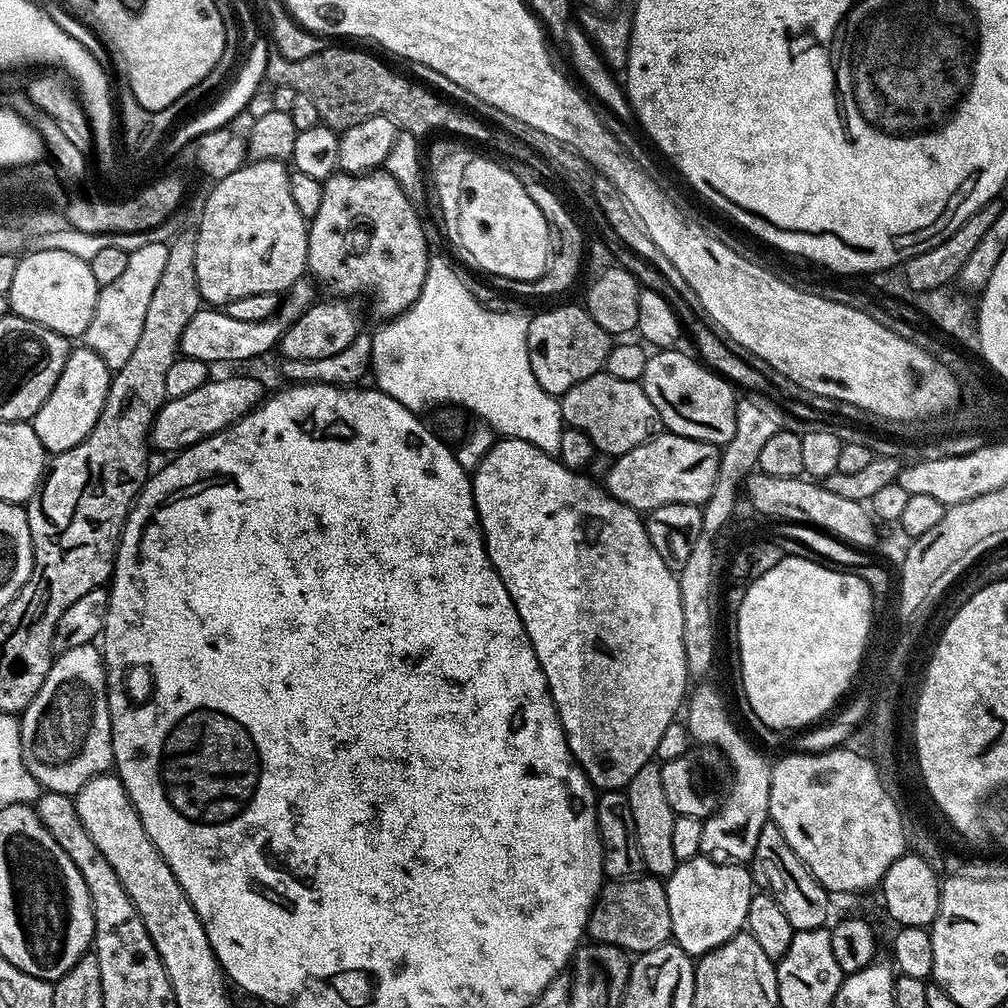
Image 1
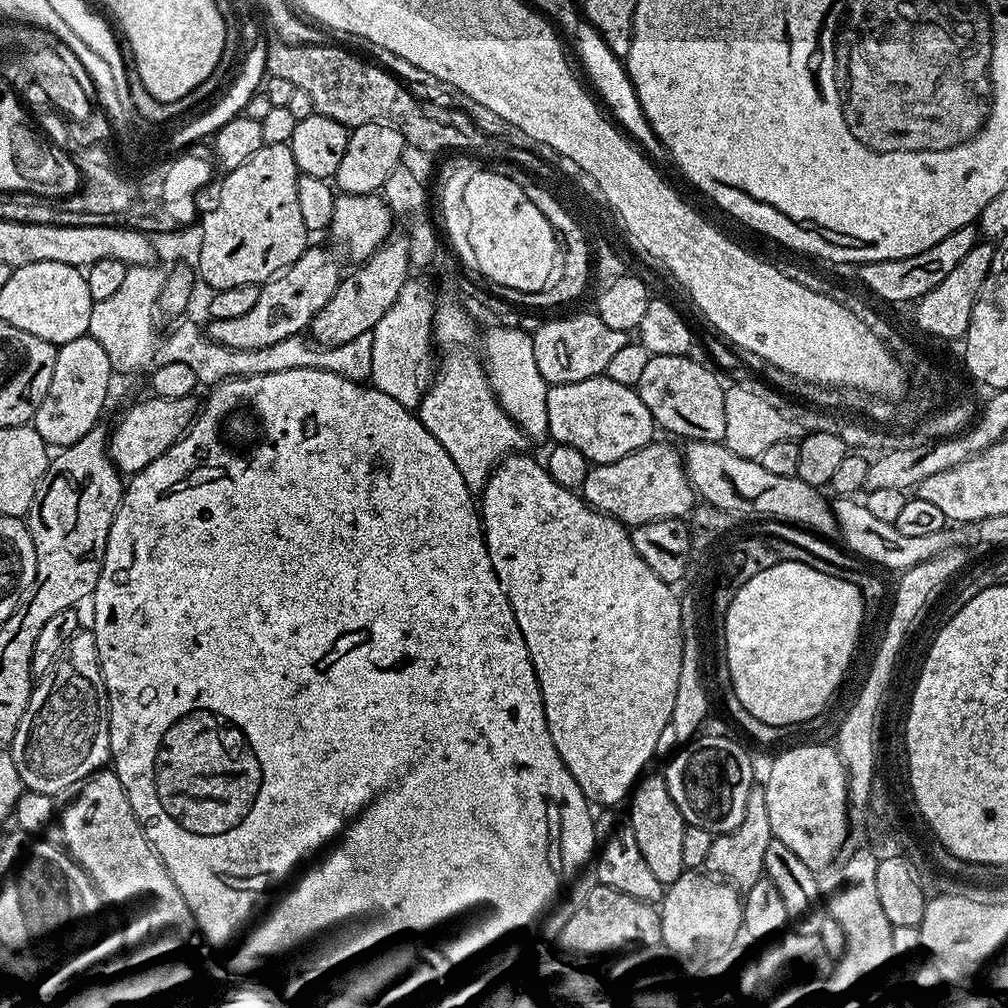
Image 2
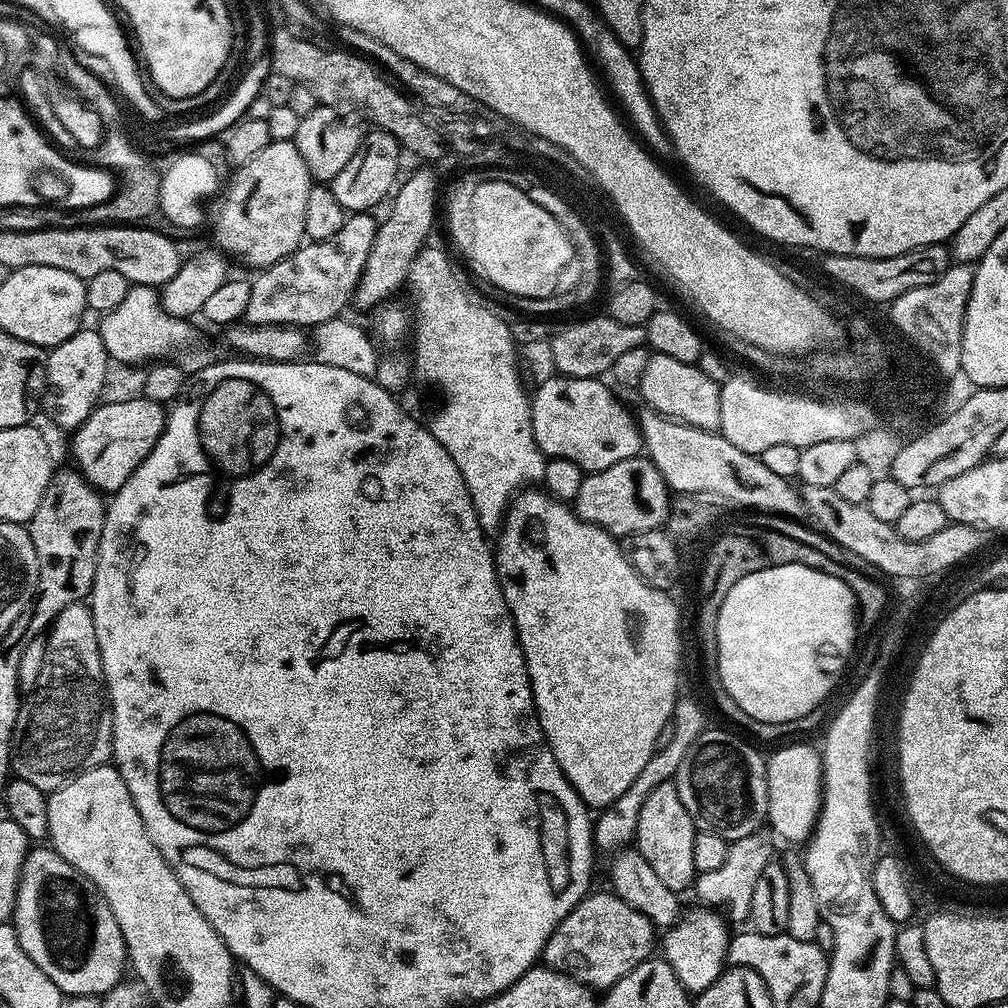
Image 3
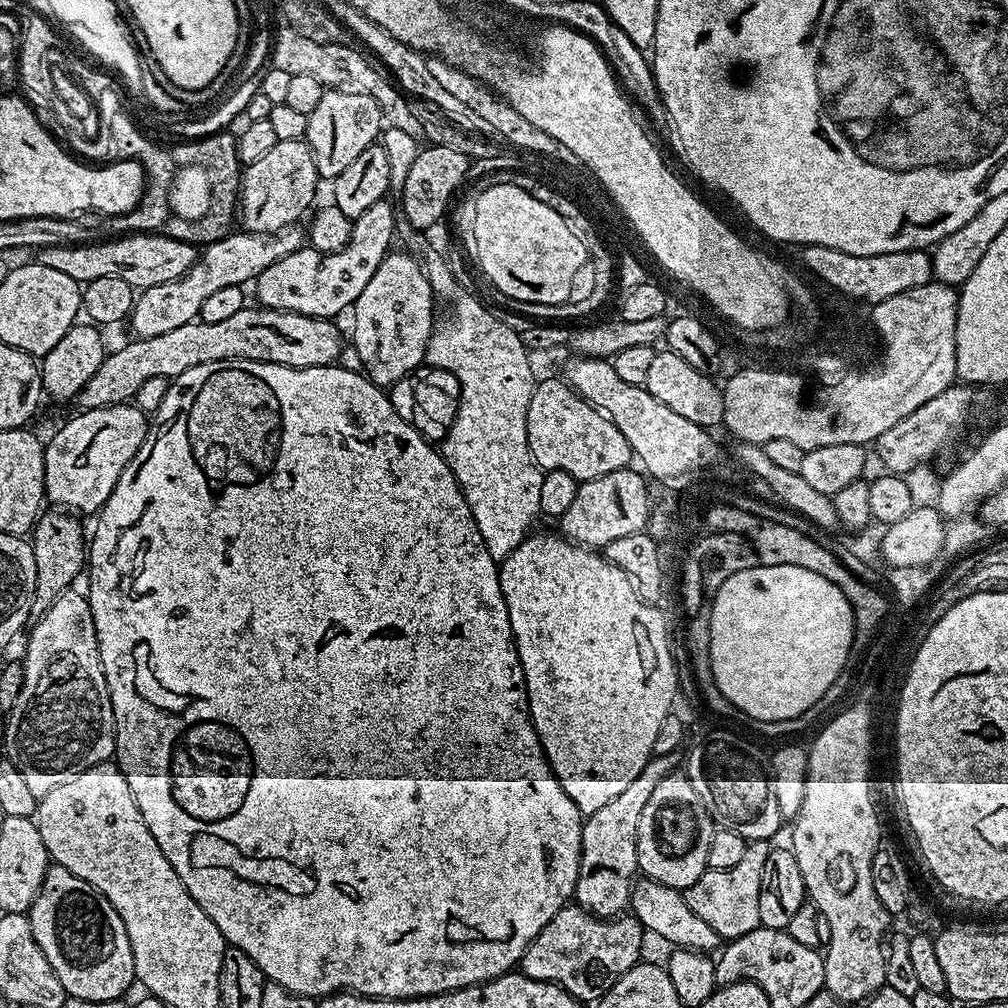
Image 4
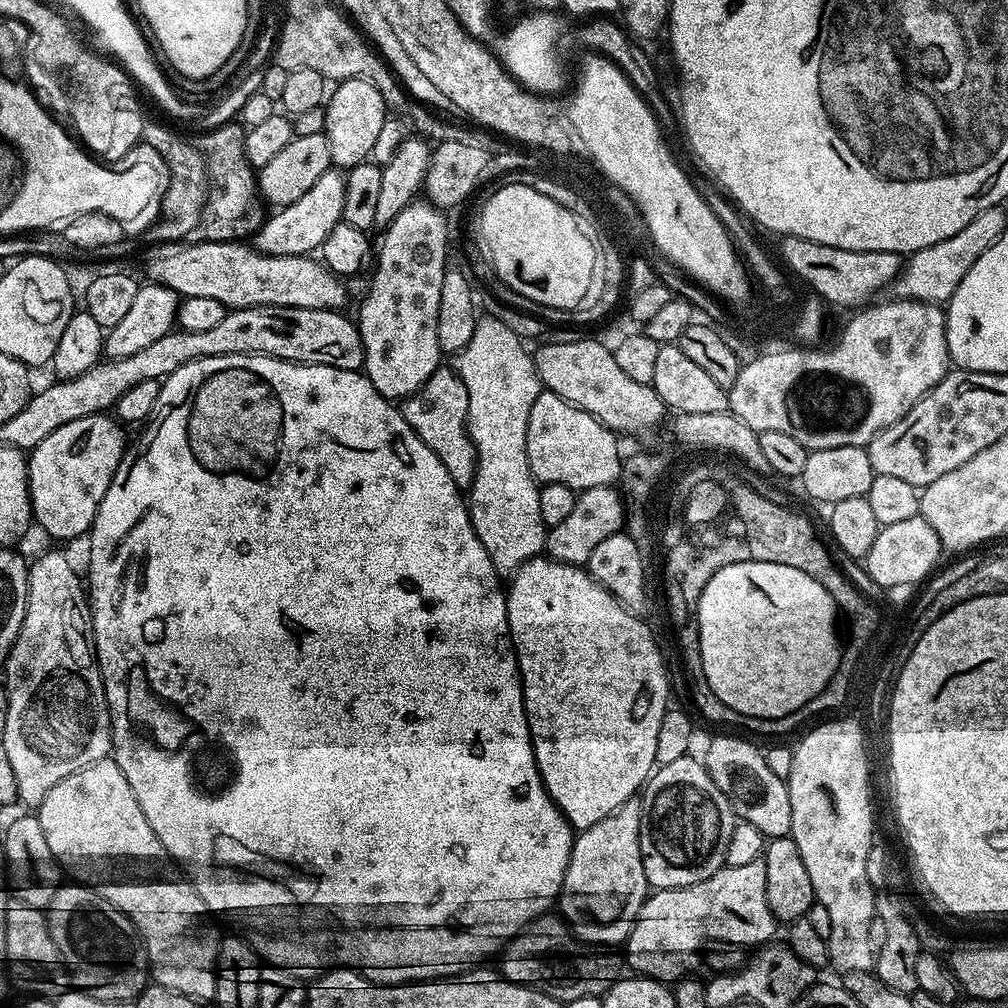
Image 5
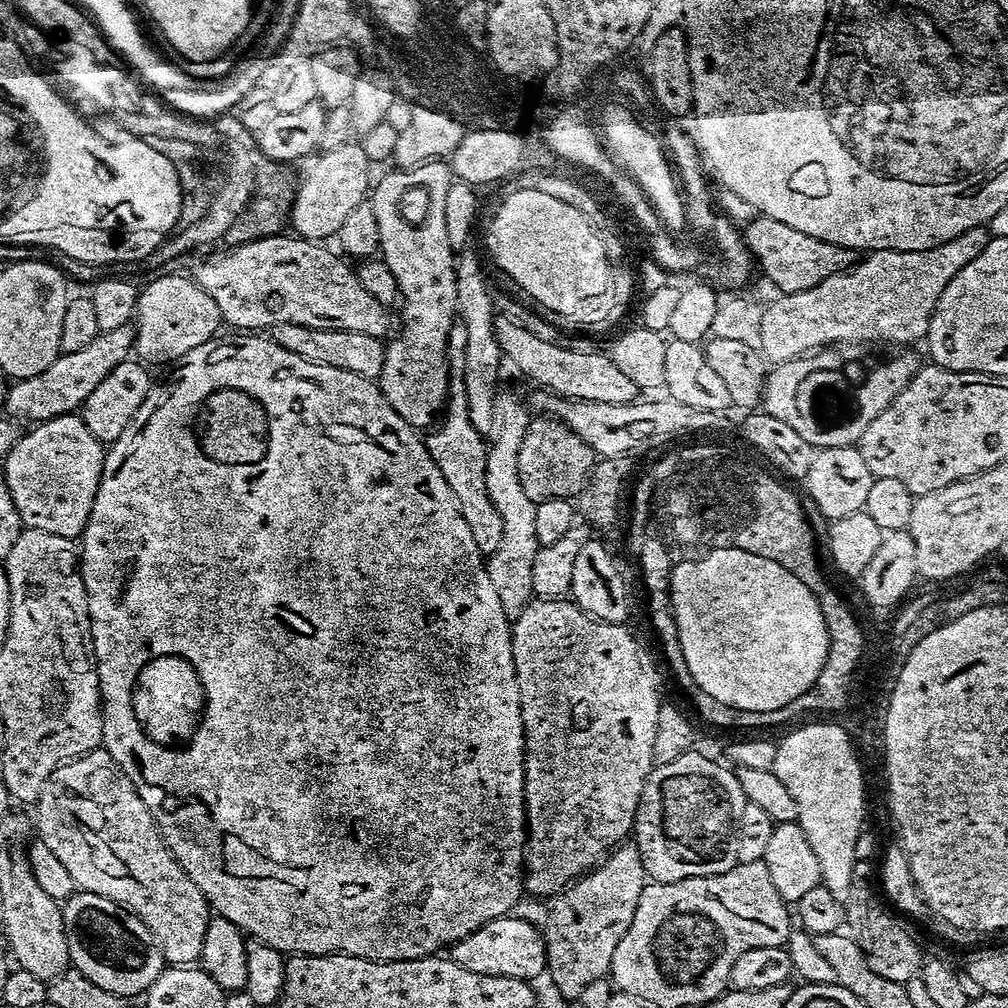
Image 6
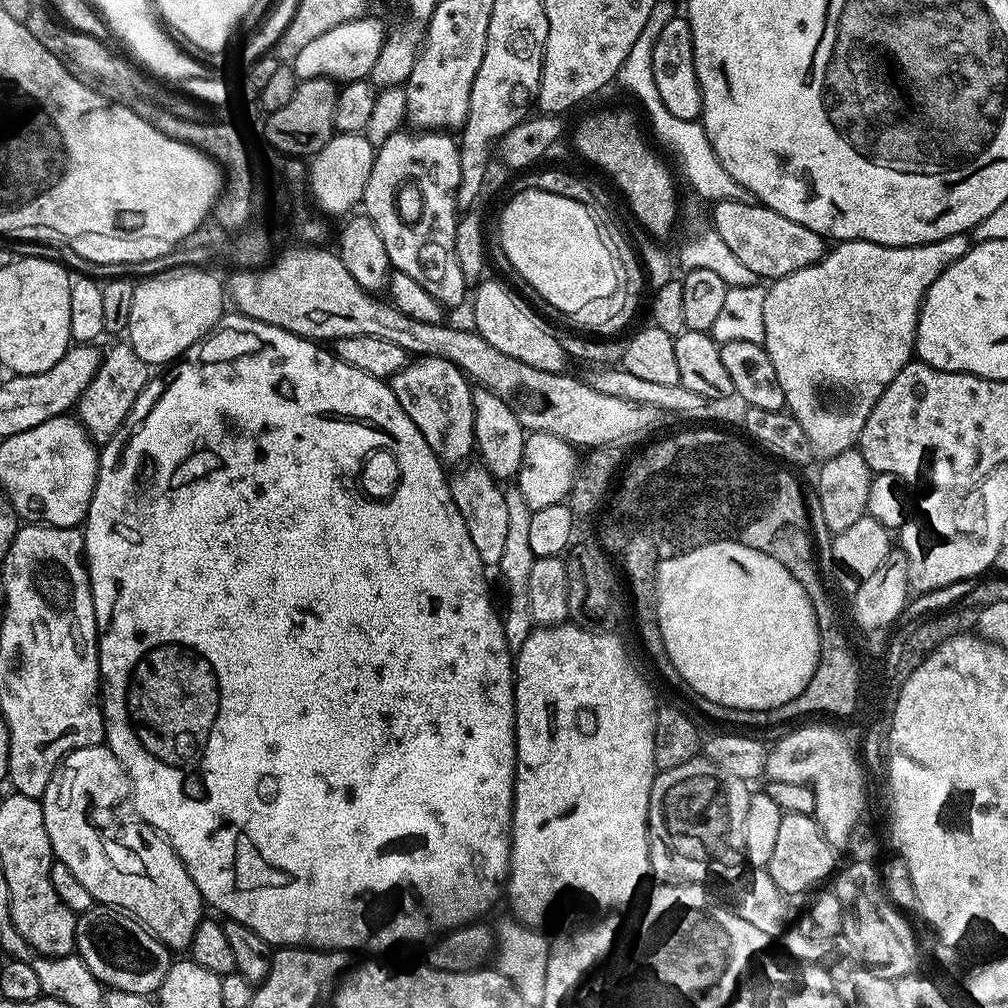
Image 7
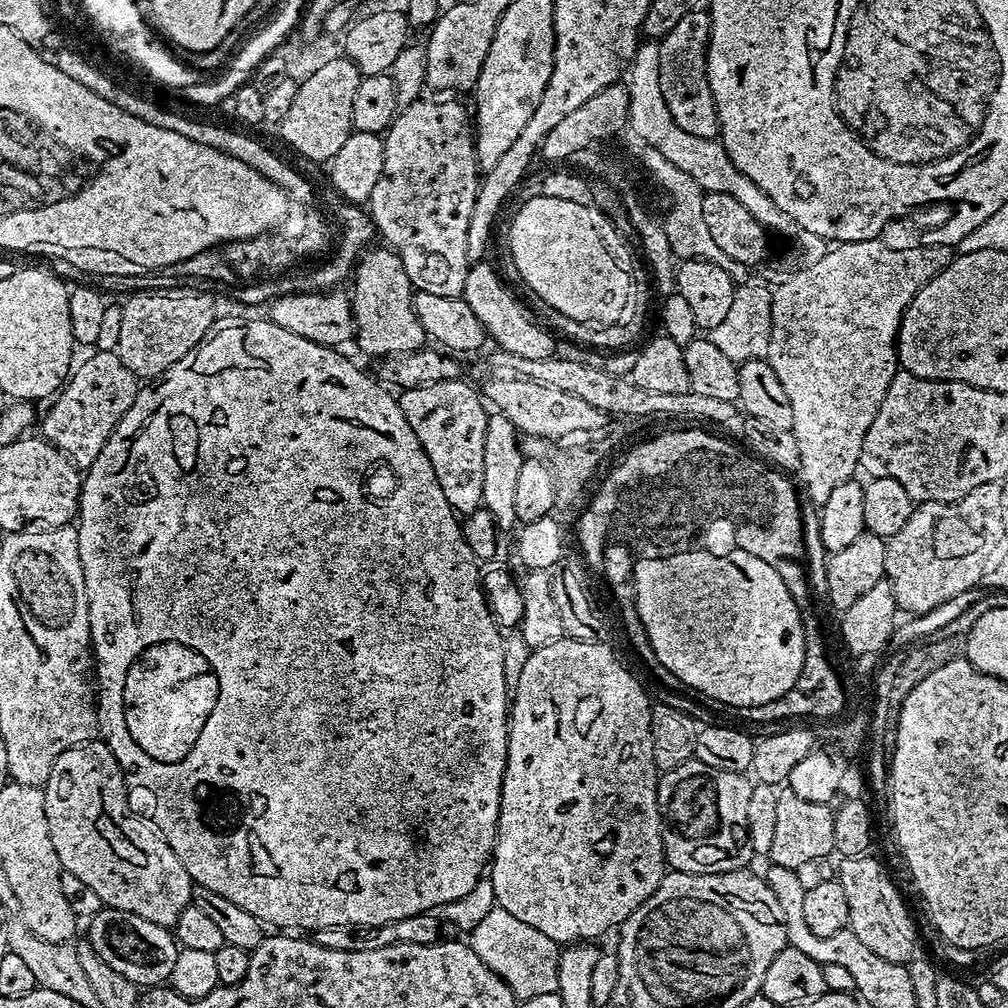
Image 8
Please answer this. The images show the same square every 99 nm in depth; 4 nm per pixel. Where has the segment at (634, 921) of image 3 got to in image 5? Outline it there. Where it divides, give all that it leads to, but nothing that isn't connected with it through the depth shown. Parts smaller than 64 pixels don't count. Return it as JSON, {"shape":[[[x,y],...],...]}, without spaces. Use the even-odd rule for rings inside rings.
{"shape":[[[545,914],[532,921],[527,928],[523,928],[504,945],[498,956],[498,961],[500,960],[498,971],[510,982],[541,988],[546,994],[561,1002],[587,996],[603,997],[604,993],[621,979],[621,957],[611,956],[608,953],[611,951],[608,950],[575,952],[572,944],[574,945],[572,929],[559,915]]]}

